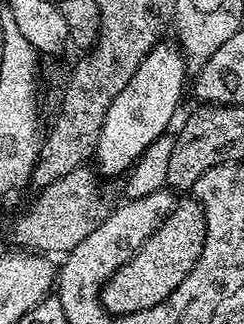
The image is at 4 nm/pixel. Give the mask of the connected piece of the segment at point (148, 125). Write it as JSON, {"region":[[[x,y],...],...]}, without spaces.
{"region":[[[176,43],[156,44],[135,70],[131,82],[115,94],[115,102],[107,106],[95,153],[95,168],[102,177],[128,173],[153,141],[170,131],[169,123],[181,104],[181,95],[187,92],[185,68],[187,61]]]}

